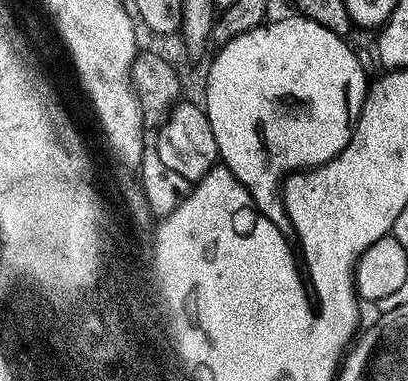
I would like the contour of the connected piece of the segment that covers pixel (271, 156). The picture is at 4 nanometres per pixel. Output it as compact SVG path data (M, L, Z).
M300 16L292 17L281 18L278 22L271 23L272 21L270 21L268 24L259 25L254 30L239 35L222 45L217 50L218 54L214 56L213 63L209 66L209 75L205 78L205 102L203 101L203 109L217 145L217 156L220 165L227 167L237 177L239 184L243 184L243 188L249 193L252 205L260 213L265 214L272 222L279 223L285 221L285 207L279 201L281 183L290 174L322 166L325 162L332 160L346 146L350 136L353 135L355 115L360 111L362 101L367 93L365 70L361 67L361 62L357 59L356 52L345 43L346 39L342 35L323 28L323 24L315 24L315 20Z

